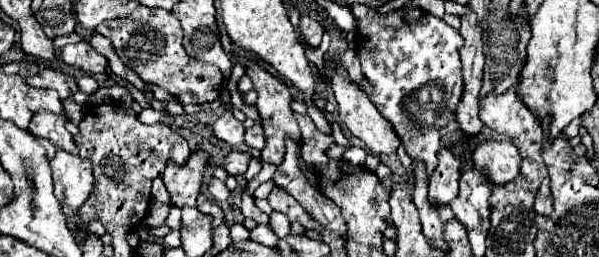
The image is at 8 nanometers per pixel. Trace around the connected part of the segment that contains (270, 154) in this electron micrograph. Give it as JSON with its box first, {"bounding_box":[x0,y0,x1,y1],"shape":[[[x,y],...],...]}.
{"bounding_box":[246,63,300,165],"shape":[[[250,63],[246,75],[252,79],[256,91],[258,91],[258,113],[262,117],[262,129],[264,129],[264,137],[266,137],[266,147],[262,149],[262,161],[266,163],[272,163],[272,165],[280,165],[284,159],[285,154],[285,141],[290,137],[294,141],[300,141],[300,129],[298,129],[298,123],[294,119],[294,113],[290,109],[290,103],[292,103],[292,95],[290,95],[290,89],[276,77],[272,77],[270,73],[266,73],[260,65],[256,63]]]}

